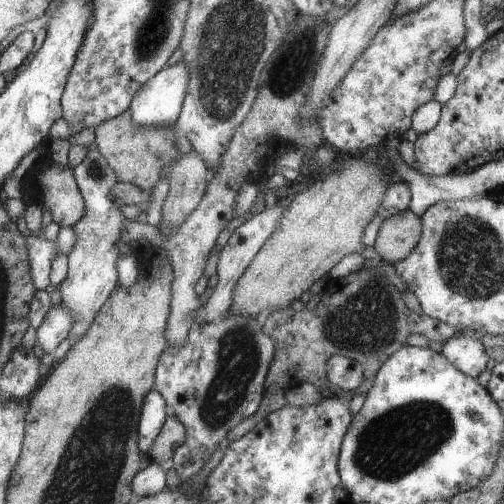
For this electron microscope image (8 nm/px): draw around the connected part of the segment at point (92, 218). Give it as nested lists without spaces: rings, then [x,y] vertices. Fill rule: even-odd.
[[[88,149],[84,160],[72,170],[78,189],[85,201],[86,212],[81,220],[72,226],[76,234],[76,244],[68,254],[68,273],[65,280],[58,286],[62,298],[62,306],[70,310],[74,316],[74,324],[66,339],[82,338],[92,326],[100,308],[110,297],[118,282],[116,262],[120,258],[121,248],[118,240],[122,236],[122,224],[125,218],[116,200],[110,200],[110,188],[118,183],[114,170],[108,166],[102,154],[96,149]]]

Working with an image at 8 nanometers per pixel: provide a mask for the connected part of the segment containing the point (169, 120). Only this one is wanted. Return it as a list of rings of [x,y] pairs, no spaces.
[[[176,62],[168,68],[160,70],[153,78],[142,84],[130,102],[134,126],[164,126],[172,128],[177,124],[185,100],[186,86],[188,86],[188,68],[184,62]]]

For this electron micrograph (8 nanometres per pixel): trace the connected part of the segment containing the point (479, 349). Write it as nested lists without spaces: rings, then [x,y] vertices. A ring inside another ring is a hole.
[[[468,331],[459,333],[444,343],[441,355],[450,360],[462,374],[478,379],[491,361],[479,339],[479,335]]]

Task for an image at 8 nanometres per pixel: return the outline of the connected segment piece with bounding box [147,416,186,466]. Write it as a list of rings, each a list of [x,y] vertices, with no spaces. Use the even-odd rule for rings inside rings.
[[[167,416],[154,446],[148,450],[147,462],[158,462],[167,466],[174,457],[176,448],[184,440],[186,440],[186,426],[176,416]]]

